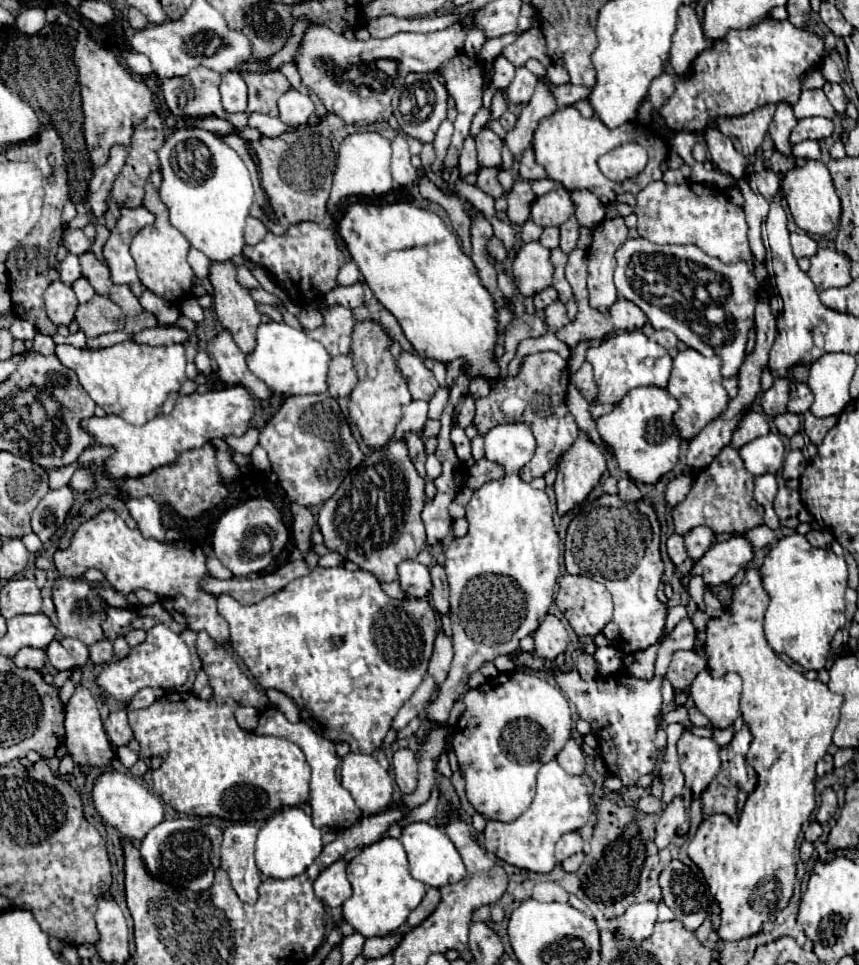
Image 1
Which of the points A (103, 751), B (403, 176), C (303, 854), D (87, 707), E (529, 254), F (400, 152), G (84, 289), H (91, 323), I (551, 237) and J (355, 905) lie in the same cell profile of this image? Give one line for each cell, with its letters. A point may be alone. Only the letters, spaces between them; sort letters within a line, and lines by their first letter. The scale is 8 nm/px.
A D
B F
C
E
G
H
I
J

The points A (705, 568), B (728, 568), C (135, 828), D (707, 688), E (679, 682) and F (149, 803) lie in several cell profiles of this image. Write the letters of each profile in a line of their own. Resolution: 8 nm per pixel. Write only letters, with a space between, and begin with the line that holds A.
A B
C F
D
E

